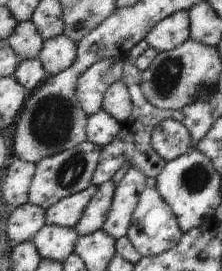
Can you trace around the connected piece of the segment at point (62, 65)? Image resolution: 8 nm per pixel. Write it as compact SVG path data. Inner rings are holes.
M64 34L44 40L42 51L37 60L47 71L48 75L56 75L61 71L66 71L72 67L72 62L76 61L77 43L74 43Z

